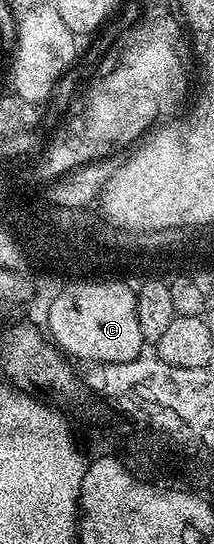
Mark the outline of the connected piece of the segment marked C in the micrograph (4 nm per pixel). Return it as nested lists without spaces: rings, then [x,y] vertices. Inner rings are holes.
[[[69,280],[60,287],[54,300],[48,303],[49,330],[47,334],[50,339],[66,355],[72,359],[82,358],[82,363],[110,362],[119,364],[127,360],[135,360],[142,357],[143,348],[147,343],[143,332],[139,332],[139,316],[135,316],[135,300],[137,295],[133,286],[126,286],[118,281],[112,280]]]

